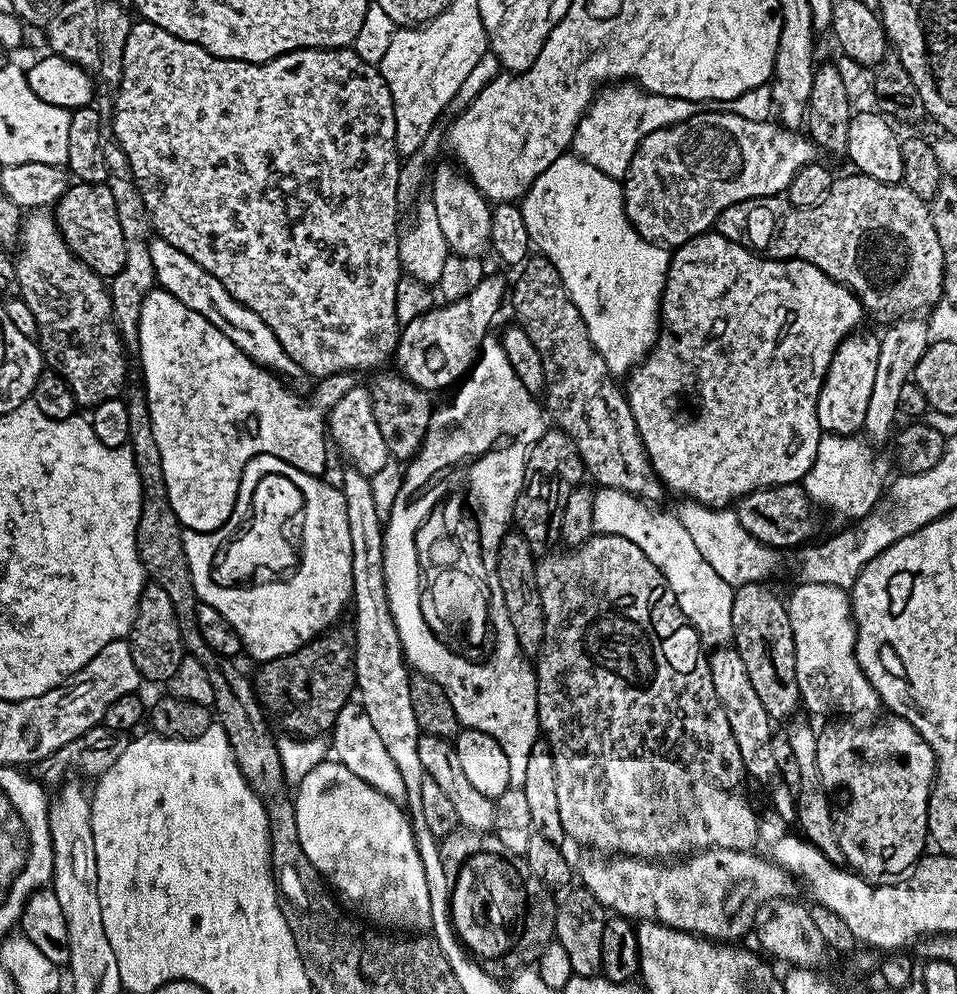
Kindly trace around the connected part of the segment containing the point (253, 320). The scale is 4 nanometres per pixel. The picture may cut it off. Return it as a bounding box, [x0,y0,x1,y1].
[149,239,301,378]

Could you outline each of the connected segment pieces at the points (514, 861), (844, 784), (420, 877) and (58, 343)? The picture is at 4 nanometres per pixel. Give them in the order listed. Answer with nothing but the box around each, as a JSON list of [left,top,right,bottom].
[[444,846,533,977],[816,718,936,878],[294,758,434,934],[14,210,130,410]]

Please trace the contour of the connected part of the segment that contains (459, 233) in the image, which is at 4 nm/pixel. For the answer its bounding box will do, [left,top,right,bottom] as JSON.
[430,168,493,258]

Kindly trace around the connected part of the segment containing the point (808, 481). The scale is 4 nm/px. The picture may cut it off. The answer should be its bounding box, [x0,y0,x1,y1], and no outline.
[802,435,886,522]

